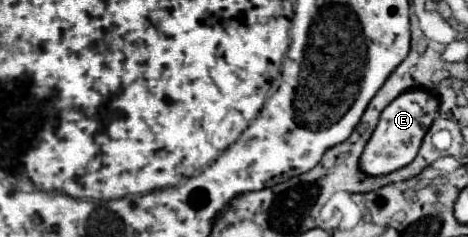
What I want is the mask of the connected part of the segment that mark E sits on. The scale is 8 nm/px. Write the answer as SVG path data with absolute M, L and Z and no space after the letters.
M413 87L401 93L397 99L393 99L381 113L377 129L373 131L363 155L361 155L361 169L369 175L387 175L399 167L405 167L411 163L423 143L425 133L433 125L437 113L439 113L441 99L433 95L425 87Z

